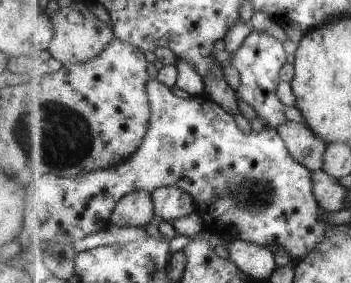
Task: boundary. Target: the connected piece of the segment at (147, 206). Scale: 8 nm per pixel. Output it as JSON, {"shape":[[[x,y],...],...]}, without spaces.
{"shape":[[[135,190],[119,201],[112,213],[111,223],[118,227],[141,227],[153,221],[156,211],[152,193]]]}

